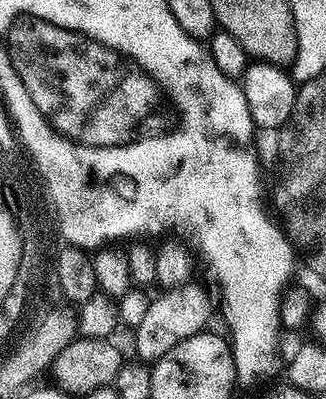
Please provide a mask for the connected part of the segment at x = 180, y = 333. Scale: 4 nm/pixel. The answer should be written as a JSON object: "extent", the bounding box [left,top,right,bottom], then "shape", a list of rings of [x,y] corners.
{"extent":[134,283,213,363],"shape":[[[196,283],[176,285],[163,291],[159,298],[151,301],[149,311],[141,318],[141,323],[134,326],[135,353],[134,356],[143,363],[154,363],[161,360],[166,353],[173,351],[177,343],[189,339],[193,335],[204,332],[208,328],[207,320],[213,313],[213,301],[207,298],[207,293]]]}

